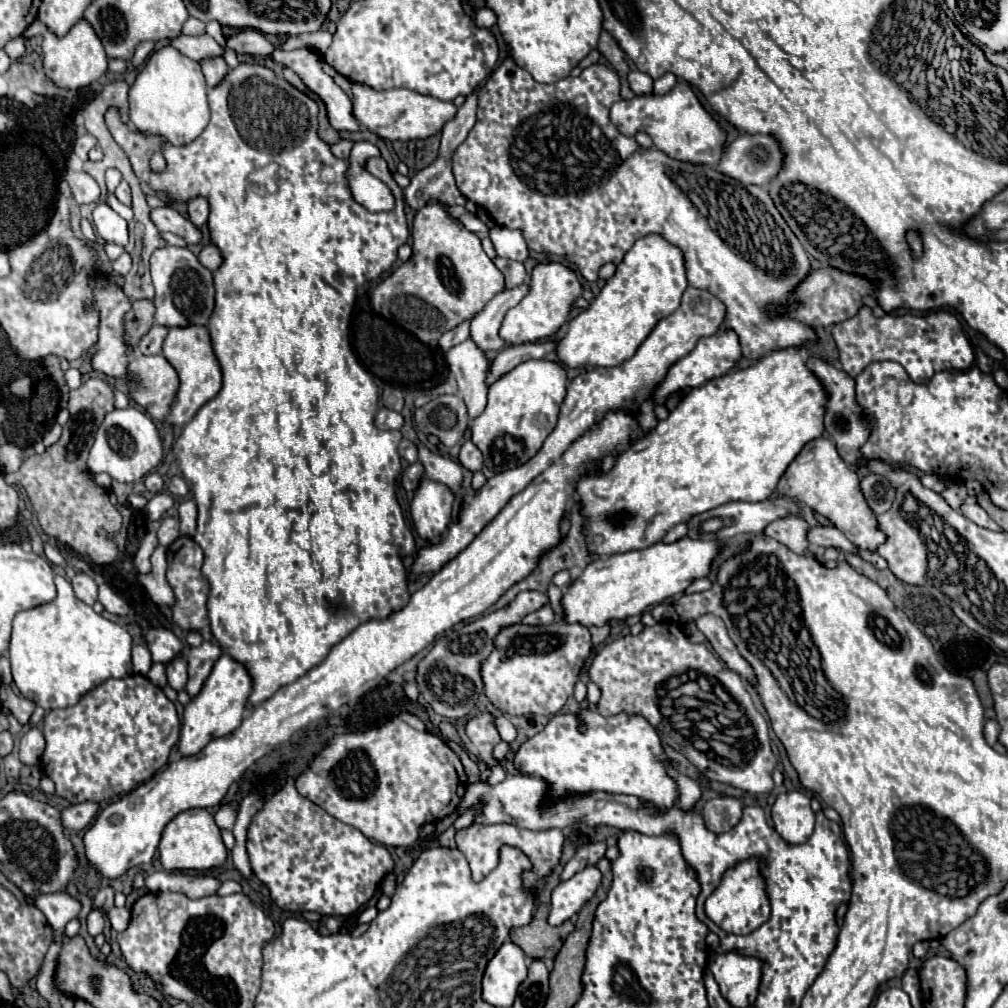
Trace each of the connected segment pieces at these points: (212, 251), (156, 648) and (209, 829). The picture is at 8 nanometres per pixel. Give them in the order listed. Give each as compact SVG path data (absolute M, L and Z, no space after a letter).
M204 246L202 252L200 252L200 256L198 256L198 260L200 260L208 270L214 272L214 270L222 264L222 254L220 254L220 250L218 250L216 246Z
M152 628L146 634L146 646L152 654L152 660L162 664L168 664L174 656L182 654L184 650L184 644L174 636L174 632L166 628Z
M188 810L178 814L162 832L160 862L164 870L210 870L226 862L228 850L222 842L220 828L208 810Z

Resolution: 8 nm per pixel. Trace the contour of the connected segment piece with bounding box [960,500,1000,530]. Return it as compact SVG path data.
M964 500L962 506L960 506L960 512L974 520L978 526L984 526L984 528L990 528L990 530L1000 530L1000 526L986 514L986 510L976 502L976 500Z

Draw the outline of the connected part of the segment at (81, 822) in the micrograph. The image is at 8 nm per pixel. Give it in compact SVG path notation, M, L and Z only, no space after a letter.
M82 802L82 804L72 804L68 808L62 810L60 814L60 820L62 820L62 828L66 830L74 830L74 832L80 832L84 830L94 814L98 812L98 806L94 802Z

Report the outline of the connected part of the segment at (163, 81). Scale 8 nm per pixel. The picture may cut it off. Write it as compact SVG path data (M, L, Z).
M164 46L164 48L156 50L150 56L146 68L138 74L136 82L130 88L130 122L132 122L132 126L146 136L162 136L172 146L186 146L202 134L208 120L210 120L210 110L208 110L208 100L206 100L206 80L200 70L200 64L182 56L172 46Z

